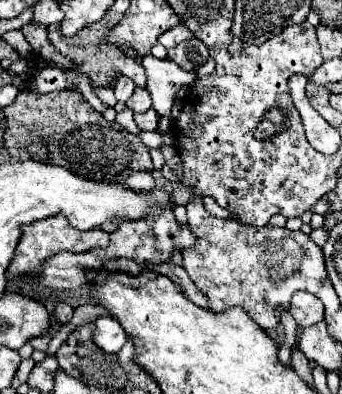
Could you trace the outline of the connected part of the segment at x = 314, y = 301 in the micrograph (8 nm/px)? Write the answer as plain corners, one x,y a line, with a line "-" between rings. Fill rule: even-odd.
294,292
288,310
298,326
312,326
324,318
322,302
310,292

